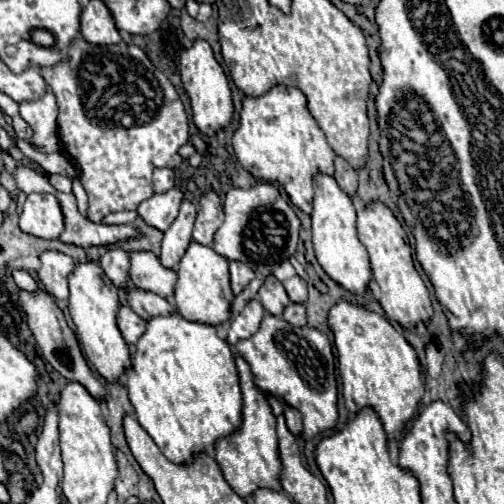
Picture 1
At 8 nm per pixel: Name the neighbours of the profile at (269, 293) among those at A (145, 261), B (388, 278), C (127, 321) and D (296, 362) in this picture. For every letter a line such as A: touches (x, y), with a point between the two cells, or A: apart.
A: apart
B: apart
C: apart
D: touches (273, 314)

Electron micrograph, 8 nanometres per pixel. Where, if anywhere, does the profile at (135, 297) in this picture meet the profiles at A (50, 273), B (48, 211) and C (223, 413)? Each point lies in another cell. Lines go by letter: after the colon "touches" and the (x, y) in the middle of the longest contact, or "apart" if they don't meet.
A: apart
B: apart
C: touches (159, 314)

